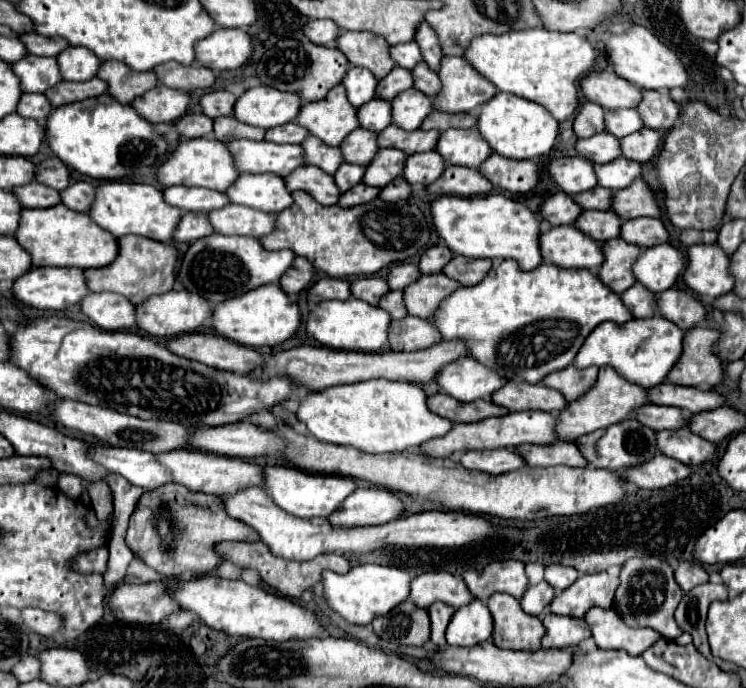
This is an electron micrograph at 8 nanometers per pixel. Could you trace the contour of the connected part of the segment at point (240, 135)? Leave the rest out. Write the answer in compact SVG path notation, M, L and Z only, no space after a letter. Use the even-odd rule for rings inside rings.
M218 117L218 119L214 119L214 137L218 141L224 141L224 143L230 143L234 139L262 141L264 135L266 135L266 129L246 125L242 121L238 121L236 117Z

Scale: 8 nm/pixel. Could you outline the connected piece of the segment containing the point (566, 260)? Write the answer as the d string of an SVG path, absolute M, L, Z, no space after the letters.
M576 225L552 227L548 233L542 233L540 249L544 261L558 267L582 267L596 271L604 263L600 245Z

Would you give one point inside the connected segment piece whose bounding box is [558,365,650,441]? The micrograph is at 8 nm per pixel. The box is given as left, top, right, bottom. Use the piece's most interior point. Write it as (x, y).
(613, 399)

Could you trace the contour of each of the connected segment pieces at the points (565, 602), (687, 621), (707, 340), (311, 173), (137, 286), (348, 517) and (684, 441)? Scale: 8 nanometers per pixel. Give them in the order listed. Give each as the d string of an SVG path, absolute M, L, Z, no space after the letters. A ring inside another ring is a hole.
M594 573L578 577L568 589L554 595L548 605L550 613L584 617L590 607L610 609L614 603L614 589L618 587L618 577L608 573Z
M708 581L708 583L696 585L692 591L684 593L684 597L676 609L676 621L678 621L680 629L692 635L696 649L708 659L714 659L714 657L710 655L710 647L708 647L706 631L704 631L704 621L706 621L708 605L716 599L720 599L720 601L728 599L728 589L724 583L714 585Z
M698 327L686 333L686 353L682 353L682 361L670 371L668 381L674 385L690 385L696 387L700 383L708 383L716 387L724 377L724 363L714 353L714 343L722 337L720 331Z
M314 165L296 169L290 177L286 177L286 187L290 191L310 191L310 195L314 195L314 199L318 199L318 203L322 205L336 205L342 195L334 177Z
M120 237L120 253L114 263L102 269L88 269L86 271L86 281L90 285L90 291L102 293L102 291L112 291L124 295L128 301L134 305L144 303L152 295L168 293L174 287L176 281L176 261L178 261L178 251L170 243L160 243L148 237Z
M370 487L352 491L326 519L332 527L372 527L396 519L402 509L404 505L390 491L384 487Z
M688 427L670 429L670 431L658 431L658 447L664 455L678 459L686 465L702 465L712 459L716 453L716 445L710 441L704 441L696 433L692 433Z

